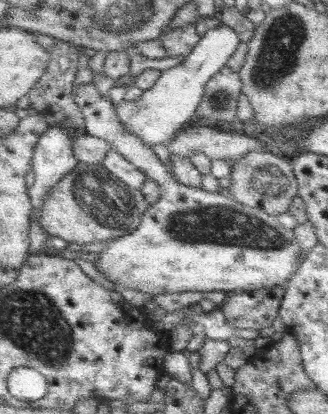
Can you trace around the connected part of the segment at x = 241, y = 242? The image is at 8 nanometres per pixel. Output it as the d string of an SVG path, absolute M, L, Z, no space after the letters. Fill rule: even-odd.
M93 83L82 85L77 89L76 101L86 116L86 133L108 140L114 150L122 153L126 159L134 162L144 173L147 173L149 179L157 181L162 186L162 197L156 203L150 205L145 211L140 227L134 233L131 233L130 236L126 235L118 239L109 240L106 251L99 253L99 260L95 265L102 273L105 274L107 279L114 283L114 287L116 285L116 287L135 289L136 291L150 293L154 296L165 293L182 293L185 291L225 291L228 294L243 292L248 295L248 291L256 291L257 289L266 289L267 287L272 288L278 287L279 285L284 285L287 281L289 282L295 275L297 275L299 269L301 268L301 262L303 259L301 258L302 246L295 229L287 229L286 225L280 223L281 218L267 213L265 209L258 209L254 206L243 204L234 197L227 196L219 191L206 191L202 188L195 188L194 186L183 184L176 175L172 175L172 173L170 173L170 169L162 163L162 159L156 155L154 148L146 145L142 138L139 138L135 133L132 133L124 125L124 122L118 115L117 105L114 105L110 98L104 97L102 92L98 90L98 87Z

